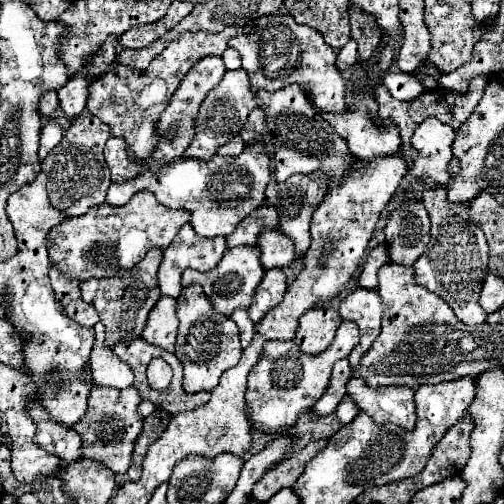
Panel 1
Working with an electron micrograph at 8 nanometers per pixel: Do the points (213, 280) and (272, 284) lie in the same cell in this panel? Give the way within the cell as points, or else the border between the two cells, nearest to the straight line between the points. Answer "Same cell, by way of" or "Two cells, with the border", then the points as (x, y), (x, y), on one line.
Two cells, with the border (248, 310), (251, 306), (252, 298), (254, 297), (255, 289), (257, 289), (257, 287), (261, 284), (261, 281), (263, 281), (263, 277), (266, 270)

